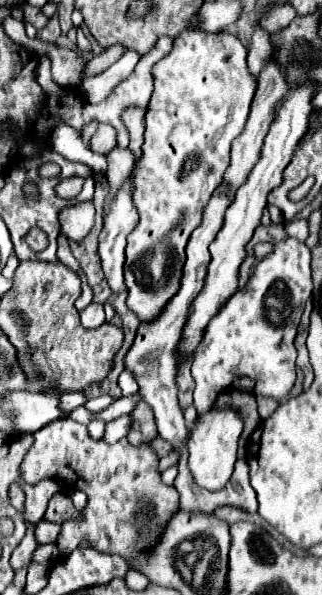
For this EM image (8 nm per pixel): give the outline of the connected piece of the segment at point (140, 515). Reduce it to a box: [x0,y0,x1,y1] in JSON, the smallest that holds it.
[19,420,179,560]

